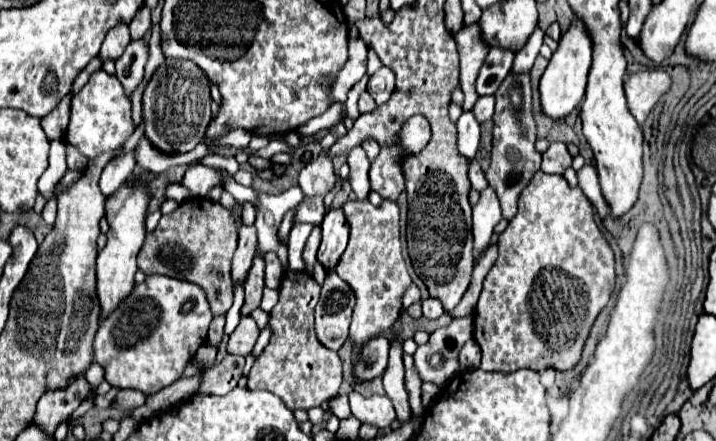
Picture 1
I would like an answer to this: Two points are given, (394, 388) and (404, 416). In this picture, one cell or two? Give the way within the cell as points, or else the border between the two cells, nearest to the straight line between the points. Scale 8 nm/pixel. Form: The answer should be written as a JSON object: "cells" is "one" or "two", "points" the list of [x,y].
{"cells":"one","points":[[398,402]]}

